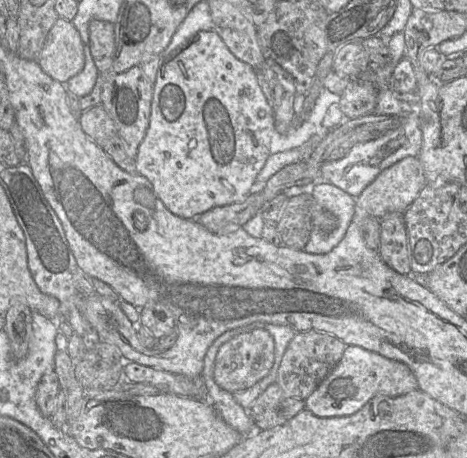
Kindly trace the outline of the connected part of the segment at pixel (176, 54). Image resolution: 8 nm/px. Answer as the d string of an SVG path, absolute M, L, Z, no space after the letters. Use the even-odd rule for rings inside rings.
M215 30L200 31L178 49L160 55L149 126L135 157L136 172L149 180L171 213L197 219L214 207L243 201L255 189L257 175L271 154L274 130L273 109L259 85L257 71L237 59Z

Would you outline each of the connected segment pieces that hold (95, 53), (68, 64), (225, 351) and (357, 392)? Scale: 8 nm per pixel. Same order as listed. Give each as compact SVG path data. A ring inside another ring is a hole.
M91 20L89 23L89 47L94 63L100 73L108 72L113 62L114 23Z
M59 17L51 27L37 62L51 78L66 83L85 62L84 43L72 21Z
M254 329L239 334L219 348L214 365L215 383L230 393L252 387L267 376L274 364L275 344L272 336L264 329Z
M347 345L341 360L304 402L305 407L318 417L349 416L362 409L376 395L396 397L416 389L417 379L405 363L360 346Z

